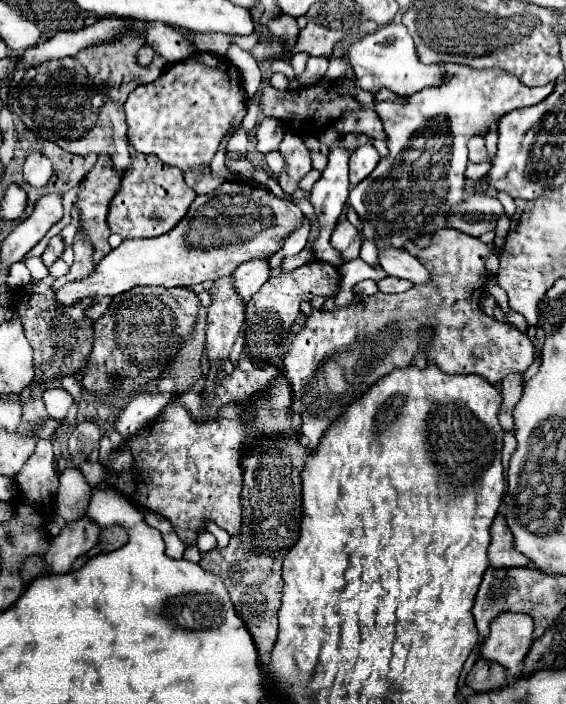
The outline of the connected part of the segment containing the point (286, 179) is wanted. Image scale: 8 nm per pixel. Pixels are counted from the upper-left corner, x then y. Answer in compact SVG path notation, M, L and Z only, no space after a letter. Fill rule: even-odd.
M288 132L280 144L284 156L284 170L278 176L278 182L284 192L292 194L298 188L298 182L312 170L310 152L306 150L302 138L294 132Z

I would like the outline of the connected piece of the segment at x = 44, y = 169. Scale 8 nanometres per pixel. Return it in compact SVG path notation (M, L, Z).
M32 150L26 154L26 160L24 160L24 180L30 184L30 186L44 186L50 176L52 176L54 168L52 168L52 162L48 160L48 156L44 152L38 152L38 150Z

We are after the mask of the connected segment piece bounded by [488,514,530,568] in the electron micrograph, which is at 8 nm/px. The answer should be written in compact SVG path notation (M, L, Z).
M498 514L490 528L490 546L488 546L488 560L492 568L524 568L528 566L528 558L514 550L514 538L506 524L506 518Z

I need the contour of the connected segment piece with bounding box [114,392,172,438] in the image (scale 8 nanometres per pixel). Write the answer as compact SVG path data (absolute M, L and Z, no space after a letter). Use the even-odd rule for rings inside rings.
M140 392L140 394L134 394L132 400L128 402L128 406L122 410L118 420L114 422L116 432L122 438L134 436L140 428L154 422L154 416L158 416L158 412L170 400L172 400L172 394L168 394L168 392L156 392L156 394L154 392Z

